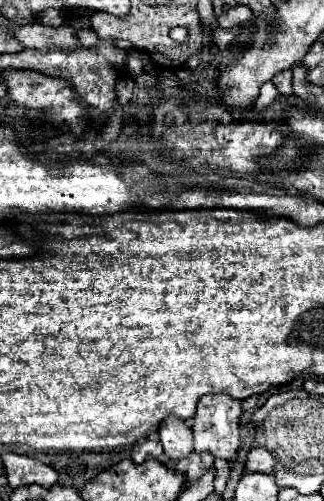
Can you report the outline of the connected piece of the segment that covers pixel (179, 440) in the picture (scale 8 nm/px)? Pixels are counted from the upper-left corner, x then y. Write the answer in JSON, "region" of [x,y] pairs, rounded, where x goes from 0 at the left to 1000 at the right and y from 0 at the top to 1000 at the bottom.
{"region":[[[522,832],[509,836],[509,844],[497,844],[491,872],[509,896],[509,908],[522,916],[559,916],[596,900],[590,856],[571,848],[571,840],[546,832]]]}

